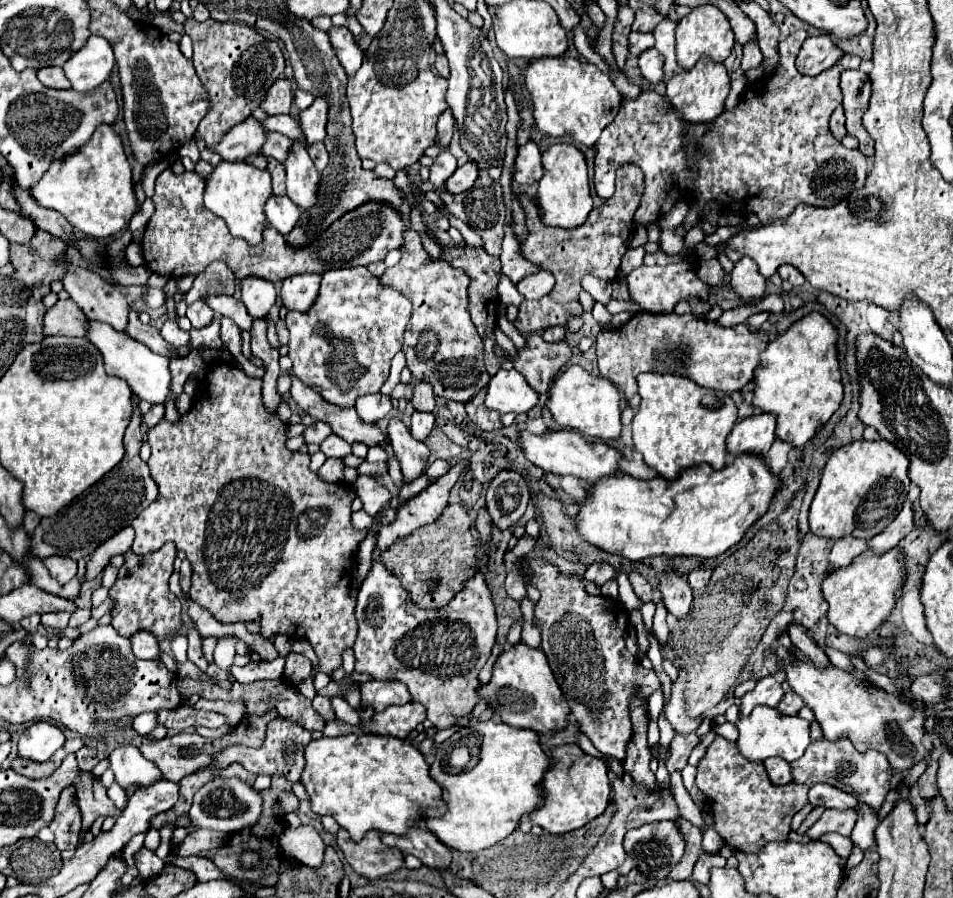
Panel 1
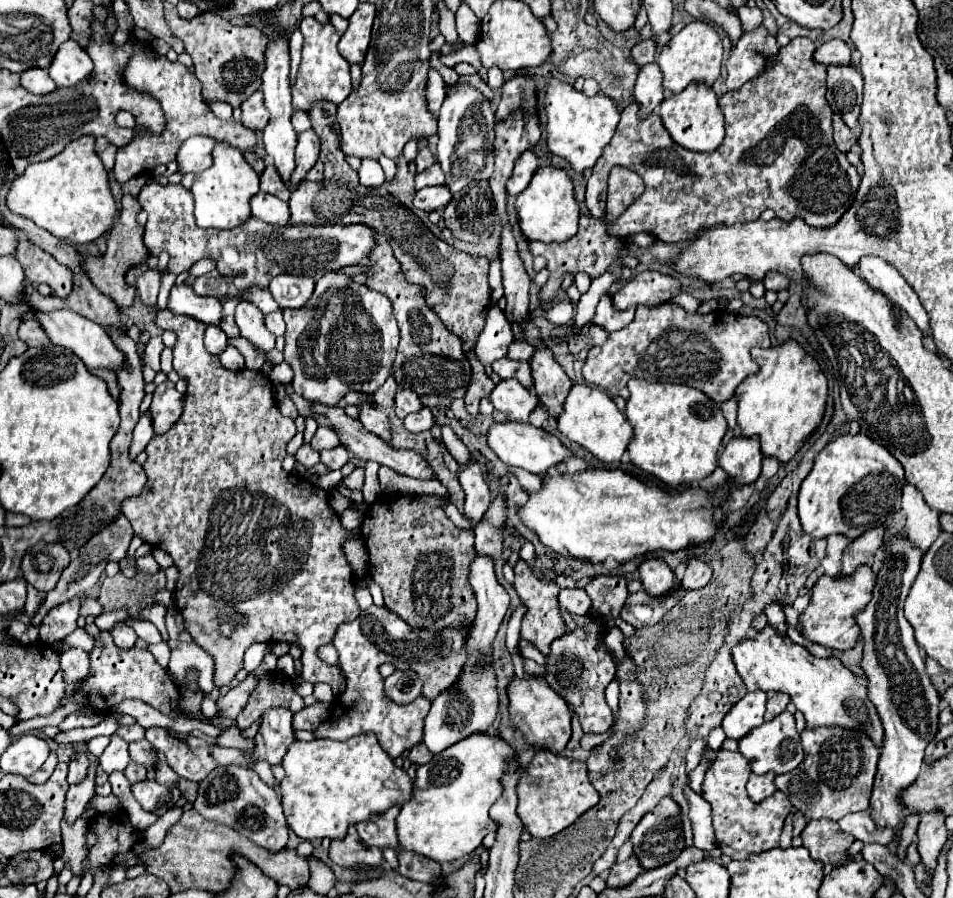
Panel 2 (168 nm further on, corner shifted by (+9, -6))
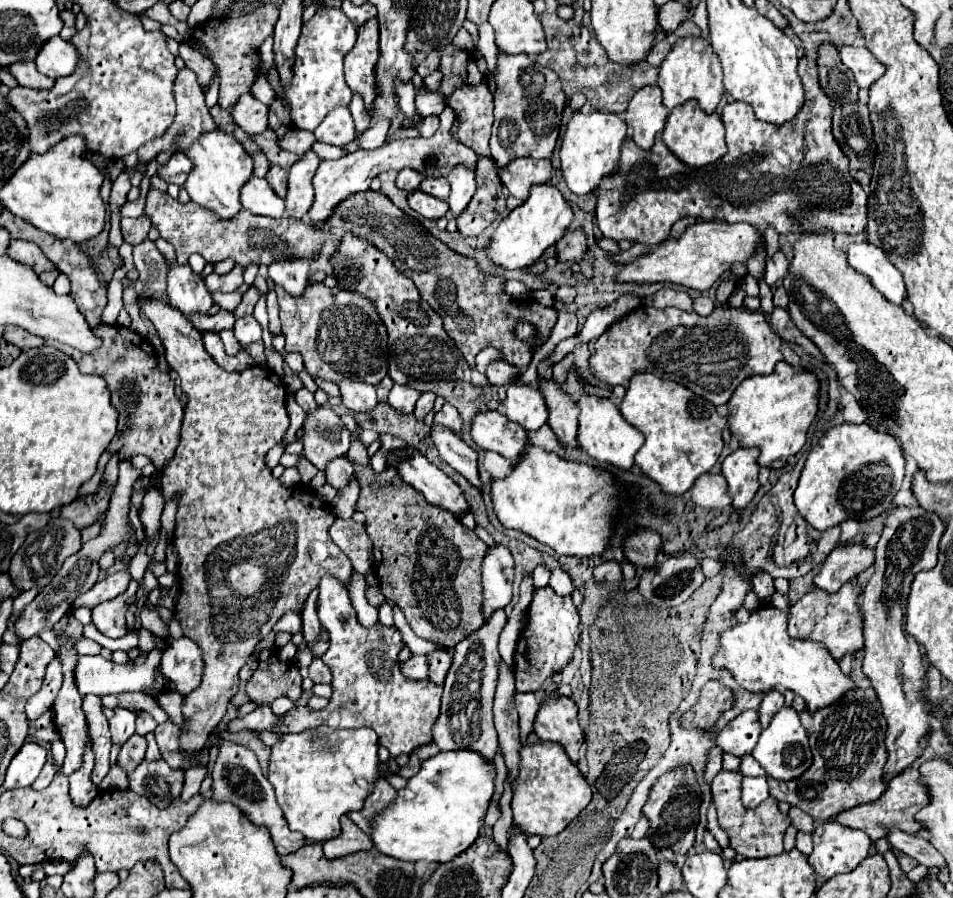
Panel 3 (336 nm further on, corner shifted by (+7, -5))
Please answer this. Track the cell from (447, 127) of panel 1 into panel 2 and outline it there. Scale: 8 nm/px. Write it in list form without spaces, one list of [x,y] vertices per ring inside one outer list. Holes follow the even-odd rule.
[[[422,147],[414,163],[416,163],[416,173],[422,173],[424,169],[428,169],[428,167],[434,163],[434,157],[432,157],[430,149],[428,149],[428,147]]]

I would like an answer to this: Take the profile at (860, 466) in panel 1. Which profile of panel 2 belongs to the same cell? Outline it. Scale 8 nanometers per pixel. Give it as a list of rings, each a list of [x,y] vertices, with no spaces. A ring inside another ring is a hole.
[[[838,435],[814,459],[814,467],[800,485],[798,517],[804,533],[822,539],[842,533],[850,539],[860,537],[868,529],[880,527],[888,515],[900,509],[904,487],[902,465],[868,435]]]

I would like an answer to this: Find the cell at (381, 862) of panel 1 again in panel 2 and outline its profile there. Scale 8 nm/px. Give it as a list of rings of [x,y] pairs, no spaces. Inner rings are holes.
[[[352,825],[348,829],[348,835],[344,839],[336,839],[330,843],[330,859],[340,865],[340,867],[354,867],[356,863],[366,863],[366,865],[380,865],[382,863],[382,849],[378,847],[368,847],[362,843],[358,837],[356,827]]]

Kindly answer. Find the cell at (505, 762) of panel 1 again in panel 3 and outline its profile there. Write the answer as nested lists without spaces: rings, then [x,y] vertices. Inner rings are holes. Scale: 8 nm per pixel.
[[[472,750],[438,752],[428,758],[420,772],[412,776],[398,798],[372,822],[372,840],[378,852],[418,862],[450,862],[470,848],[478,838],[482,820],[494,794],[496,766]]]

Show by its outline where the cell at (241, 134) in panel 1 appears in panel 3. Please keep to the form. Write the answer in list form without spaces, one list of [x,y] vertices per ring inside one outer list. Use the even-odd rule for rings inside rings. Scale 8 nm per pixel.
[[[182,150],[174,152],[172,158],[168,160],[168,164],[164,168],[158,168],[158,176],[160,178],[164,178],[168,184],[174,182],[178,186],[182,186],[186,182],[188,172],[192,172],[192,160]]]

